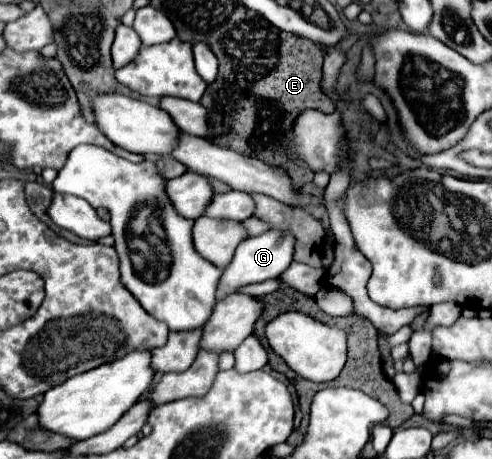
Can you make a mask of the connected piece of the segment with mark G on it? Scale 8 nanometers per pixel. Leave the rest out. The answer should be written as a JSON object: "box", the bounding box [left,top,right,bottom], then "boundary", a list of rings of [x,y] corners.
{"box":[217,229,295,295],"boundary":[[[269,229],[267,233],[263,233],[259,237],[243,239],[239,243],[231,263],[223,269],[223,273],[219,277],[217,291],[231,295],[231,293],[237,293],[245,285],[263,283],[267,279],[279,277],[289,267],[289,263],[293,261],[293,243],[295,243],[295,239],[291,237],[291,233],[283,233],[283,231],[275,231],[275,229]]]}

